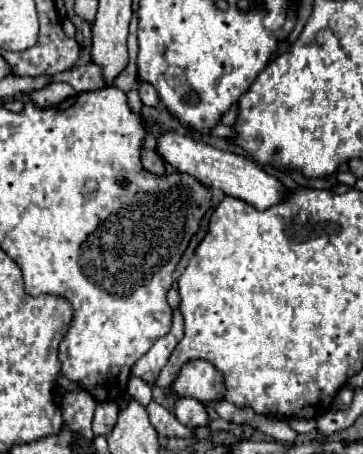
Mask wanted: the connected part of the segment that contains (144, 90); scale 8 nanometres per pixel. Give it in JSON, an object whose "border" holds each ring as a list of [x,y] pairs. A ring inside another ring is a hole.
{"border":[[[149,83],[139,85],[139,97],[141,97],[143,105],[147,105],[147,107],[157,107],[159,105],[159,95],[157,95],[155,87],[149,85]]]}

